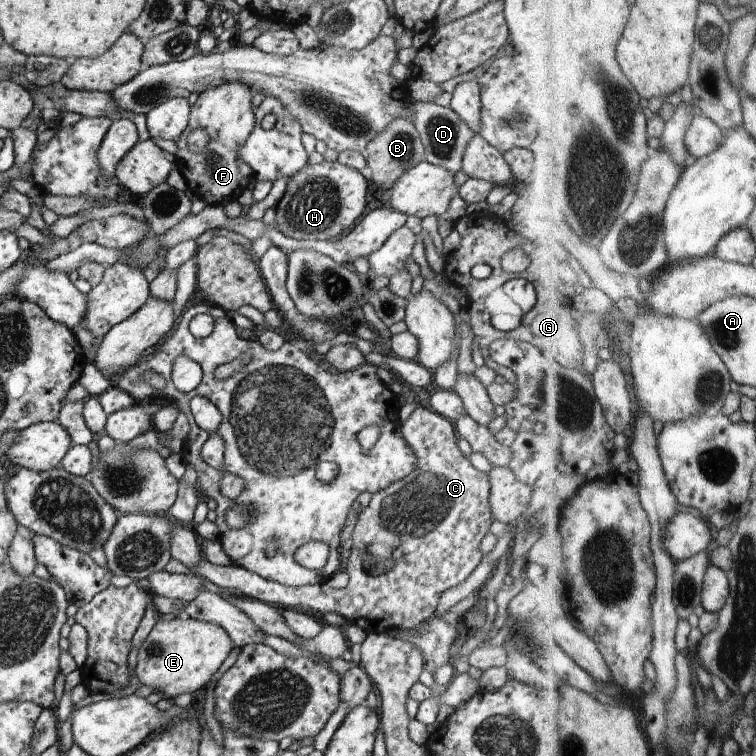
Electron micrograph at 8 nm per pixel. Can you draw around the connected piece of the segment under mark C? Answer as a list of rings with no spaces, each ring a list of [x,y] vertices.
[[[418,406],[400,426],[400,430],[408,448],[417,455],[417,468],[384,490],[372,493],[368,506],[359,514],[351,537],[354,544],[348,559],[349,581],[346,588],[332,589],[327,583],[289,587],[264,580],[244,567],[216,565],[205,558],[190,570],[239,598],[254,598],[284,609],[296,608],[301,604],[304,610],[312,614],[339,614],[350,624],[364,628],[368,635],[387,633],[395,627],[412,629],[426,621],[435,612],[440,596],[448,588],[462,584],[480,564],[484,558],[480,548],[482,538],[490,532],[496,518],[492,516],[490,508],[489,475],[476,469],[469,457],[458,449],[457,432],[451,421],[437,412],[430,412],[429,408]]]

